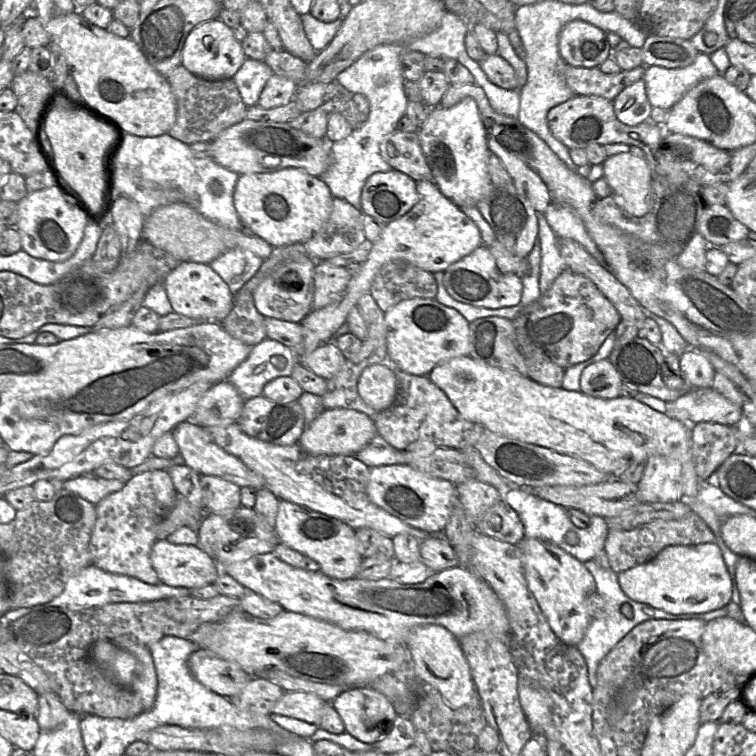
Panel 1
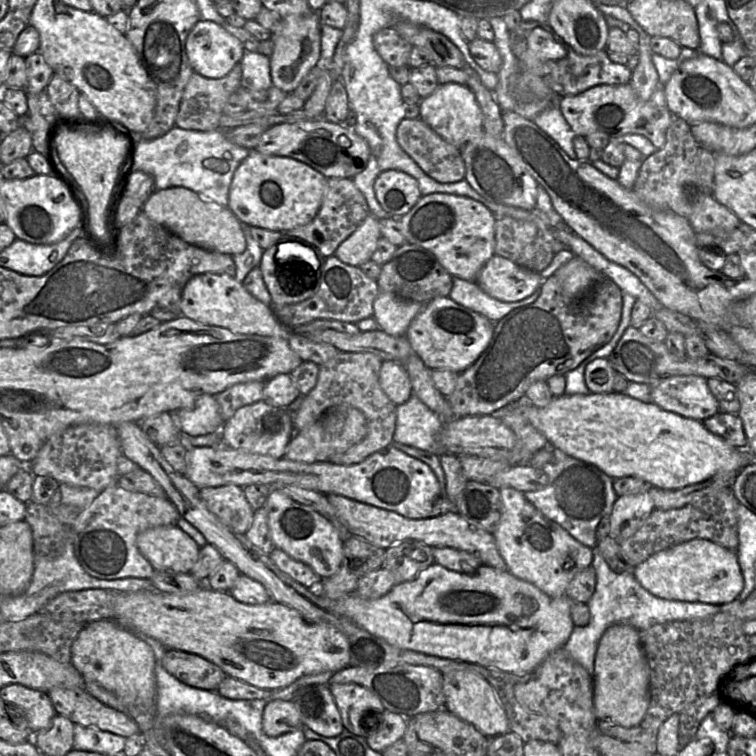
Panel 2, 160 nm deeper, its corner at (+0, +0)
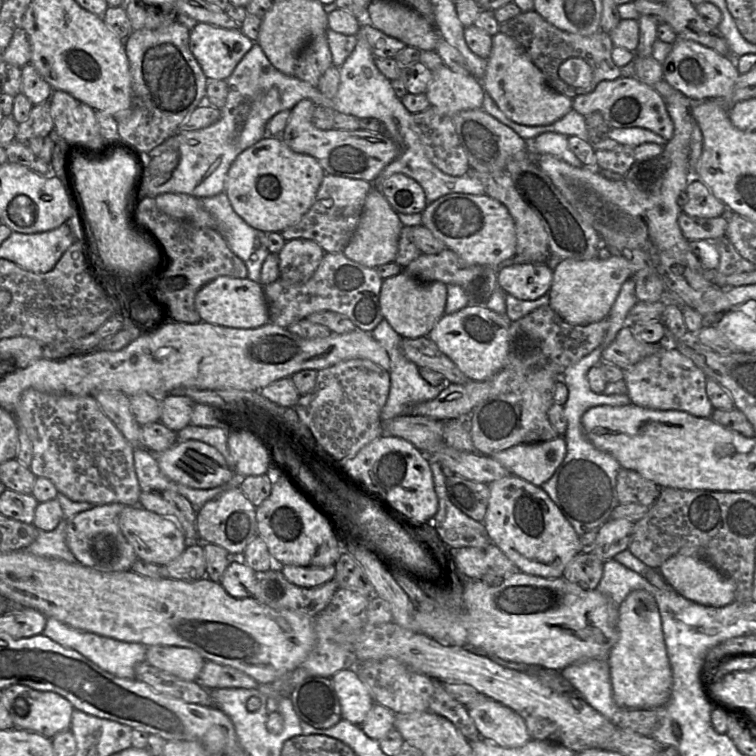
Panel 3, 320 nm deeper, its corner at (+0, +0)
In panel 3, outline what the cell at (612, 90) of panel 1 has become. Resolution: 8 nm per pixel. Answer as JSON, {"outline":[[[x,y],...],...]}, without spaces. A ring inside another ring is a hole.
{"outline":[[[535,10],[522,12],[499,23],[501,33],[513,37],[525,50],[532,62],[540,69],[547,84],[555,91],[571,99],[595,89],[603,80],[615,80],[621,71],[612,60],[613,42],[602,29],[592,35],[563,31],[549,23]]]}

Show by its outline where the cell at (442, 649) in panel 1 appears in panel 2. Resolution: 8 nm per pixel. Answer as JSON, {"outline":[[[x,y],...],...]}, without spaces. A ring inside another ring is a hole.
{"outline":[[[466,670],[445,673],[443,674],[443,692],[445,695],[445,709],[473,725],[487,738],[510,731],[504,707],[493,687],[481,675]]]}

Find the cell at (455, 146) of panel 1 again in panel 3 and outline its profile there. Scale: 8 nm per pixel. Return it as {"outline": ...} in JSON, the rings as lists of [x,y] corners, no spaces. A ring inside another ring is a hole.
{"outline":[[[445,64],[432,74],[426,90],[431,106],[450,117],[463,110],[482,108],[485,90],[472,74],[455,72]]]}

